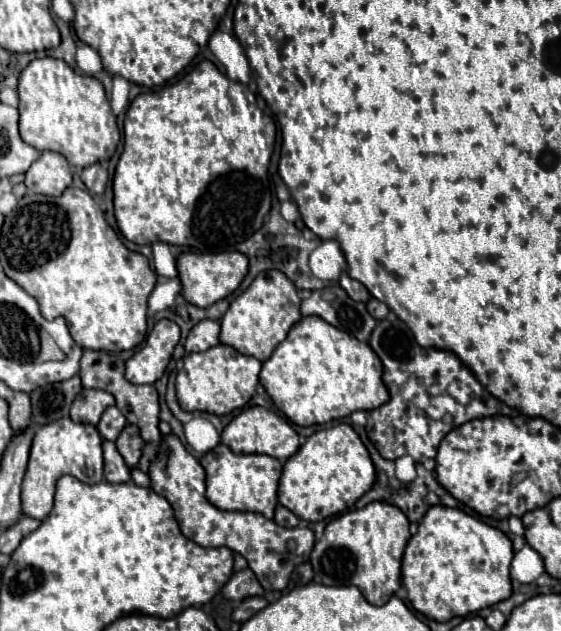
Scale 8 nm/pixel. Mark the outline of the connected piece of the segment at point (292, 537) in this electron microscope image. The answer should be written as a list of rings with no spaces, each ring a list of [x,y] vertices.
[[[174,434],[166,438],[166,448],[166,458],[152,466],[150,478],[152,488],[172,504],[182,534],[200,546],[226,546],[232,552],[242,554],[266,592],[284,590],[292,570],[308,560],[308,554],[312,552],[316,540],[314,532],[310,528],[282,528],[274,520],[252,512],[218,510],[206,500],[206,474],[200,462]]]

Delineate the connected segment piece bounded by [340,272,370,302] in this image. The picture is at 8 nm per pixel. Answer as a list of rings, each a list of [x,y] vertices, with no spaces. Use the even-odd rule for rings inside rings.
[[[344,272],[342,278],[340,278],[340,286],[348,292],[348,296],[350,296],[352,300],[358,300],[358,302],[368,302],[368,300],[370,300],[370,292],[368,292],[358,280],[350,278],[346,272]]]

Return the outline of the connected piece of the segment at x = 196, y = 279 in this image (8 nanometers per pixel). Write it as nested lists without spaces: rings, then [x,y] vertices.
[[[186,252],[178,256],[178,276],[182,282],[182,296],[198,308],[208,308],[214,302],[230,296],[240,286],[246,274],[248,274],[248,258],[242,252],[220,252],[220,254]]]

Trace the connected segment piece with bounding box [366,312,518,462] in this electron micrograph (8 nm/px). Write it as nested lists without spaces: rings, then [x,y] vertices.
[[[392,312],[376,324],[370,346],[384,364],[384,384],[388,386],[390,402],[366,414],[366,434],[386,460],[410,454],[414,462],[426,462],[436,456],[440,440],[456,426],[472,418],[518,414],[516,408],[494,398],[452,350],[420,348],[410,328]]]

